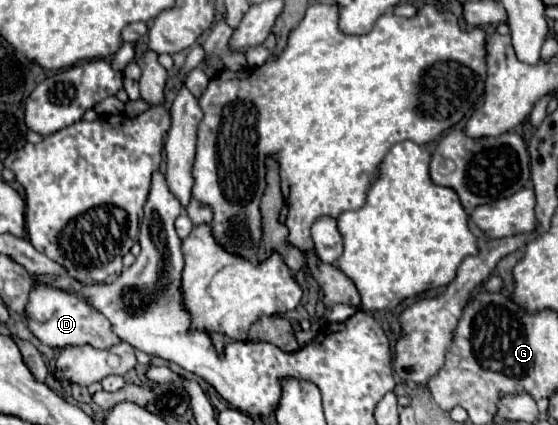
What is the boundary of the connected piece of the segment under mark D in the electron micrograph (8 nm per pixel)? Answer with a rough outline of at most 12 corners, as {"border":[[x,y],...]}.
{"border":[[36,284],[24,316],[54,348],[110,348],[108,318],[74,294]]}

